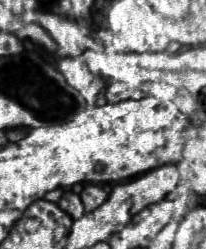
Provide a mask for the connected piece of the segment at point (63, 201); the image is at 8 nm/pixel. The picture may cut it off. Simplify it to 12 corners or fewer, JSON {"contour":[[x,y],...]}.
{"contour":[[66,190],[58,200],[74,220],[84,214],[80,196]]}

